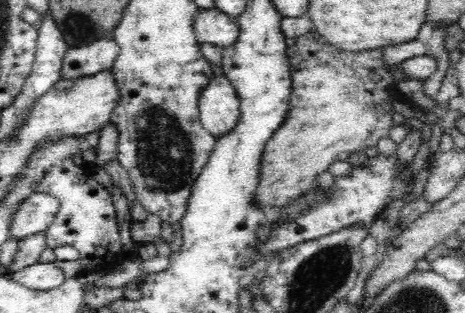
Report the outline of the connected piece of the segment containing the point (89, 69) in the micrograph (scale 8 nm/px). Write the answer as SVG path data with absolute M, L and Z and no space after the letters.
M110 34L85 47L69 48L62 61L61 78L74 80L109 70L119 53L119 45Z

